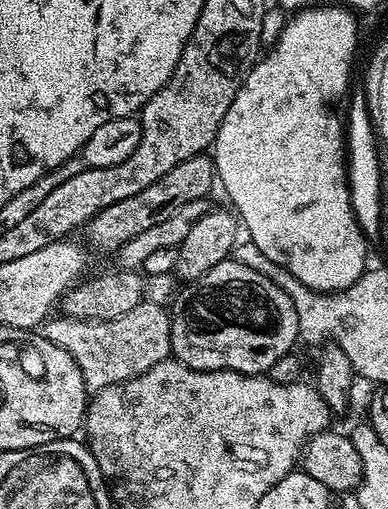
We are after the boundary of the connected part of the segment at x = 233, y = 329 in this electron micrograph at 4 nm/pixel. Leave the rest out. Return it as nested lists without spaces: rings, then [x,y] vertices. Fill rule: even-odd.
[[[234,257],[223,259],[210,273],[201,279],[191,280],[190,285],[179,288],[170,307],[172,328],[171,358],[195,371],[237,371],[243,375],[263,375],[278,361],[278,357],[289,354],[300,339],[298,313],[294,313],[294,301],[274,285],[262,273],[254,273]]]

